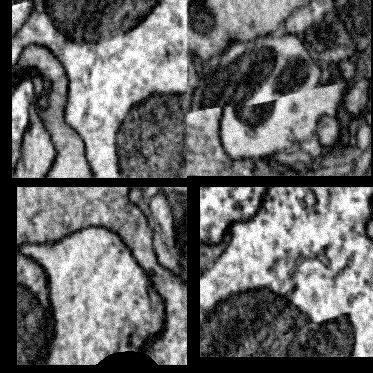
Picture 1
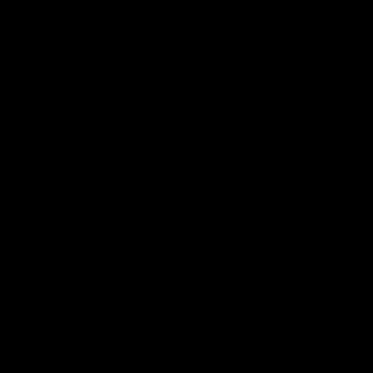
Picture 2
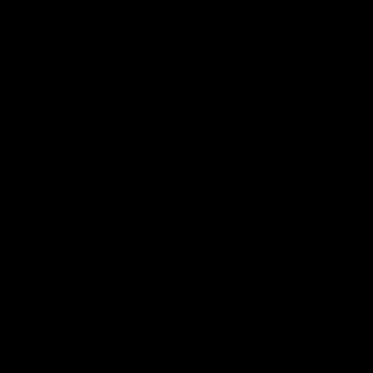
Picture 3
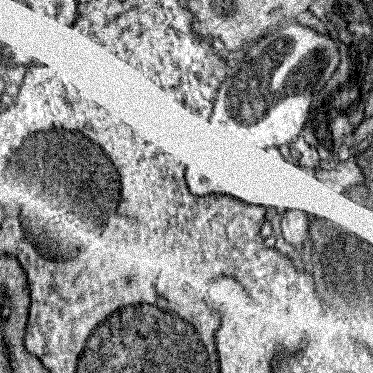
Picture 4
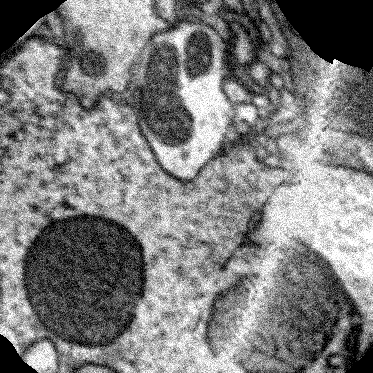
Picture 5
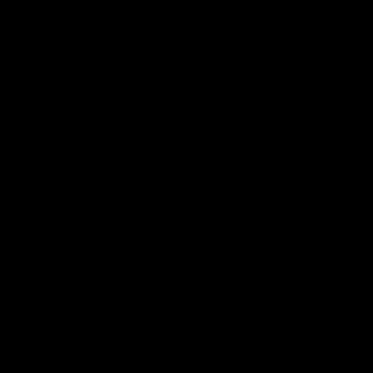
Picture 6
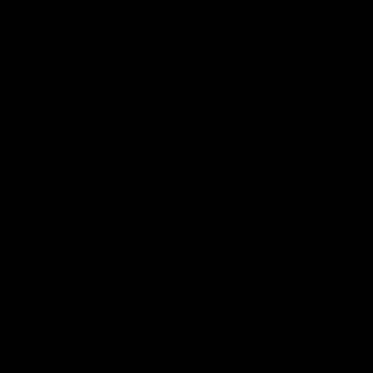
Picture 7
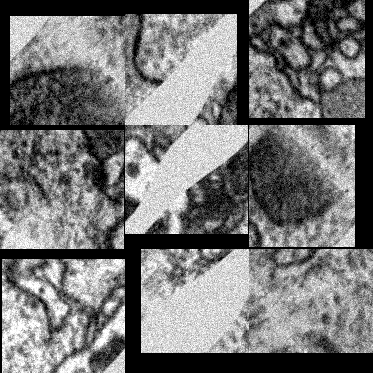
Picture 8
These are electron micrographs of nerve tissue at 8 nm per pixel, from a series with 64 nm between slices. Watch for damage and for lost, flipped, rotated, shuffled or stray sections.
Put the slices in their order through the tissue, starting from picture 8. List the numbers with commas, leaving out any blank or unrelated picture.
8, 4, 5, 1

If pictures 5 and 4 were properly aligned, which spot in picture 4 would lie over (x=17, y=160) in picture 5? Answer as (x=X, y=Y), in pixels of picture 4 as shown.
(x=108, y=20)

